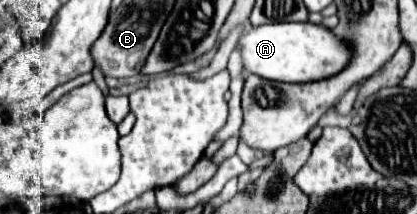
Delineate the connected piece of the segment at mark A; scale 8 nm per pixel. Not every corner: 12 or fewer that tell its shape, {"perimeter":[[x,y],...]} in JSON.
{"perimeter":[[269,23],[239,39],[243,69],[305,83],[347,65],[323,25]]}

